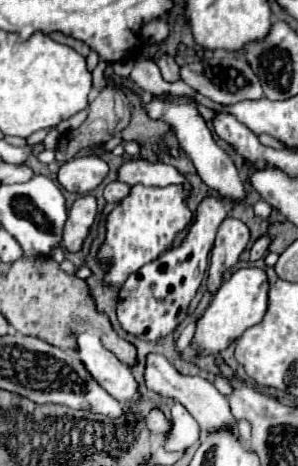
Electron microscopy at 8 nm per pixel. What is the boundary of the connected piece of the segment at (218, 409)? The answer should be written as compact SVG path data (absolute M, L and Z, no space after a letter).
M149 354L147 368L145 368L145 384L147 384L149 390L153 390L161 396L179 400L193 414L193 418L201 426L203 434L211 434L211 432L217 432L217 430L229 430L235 438L239 438L237 420L233 418L233 414L229 410L229 400L209 380L205 380L201 376L183 376L173 368L173 364L165 356Z

